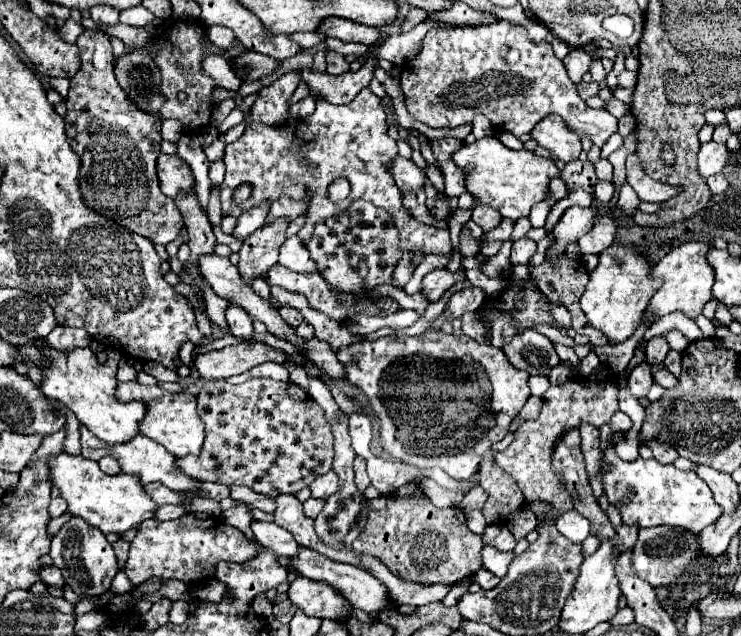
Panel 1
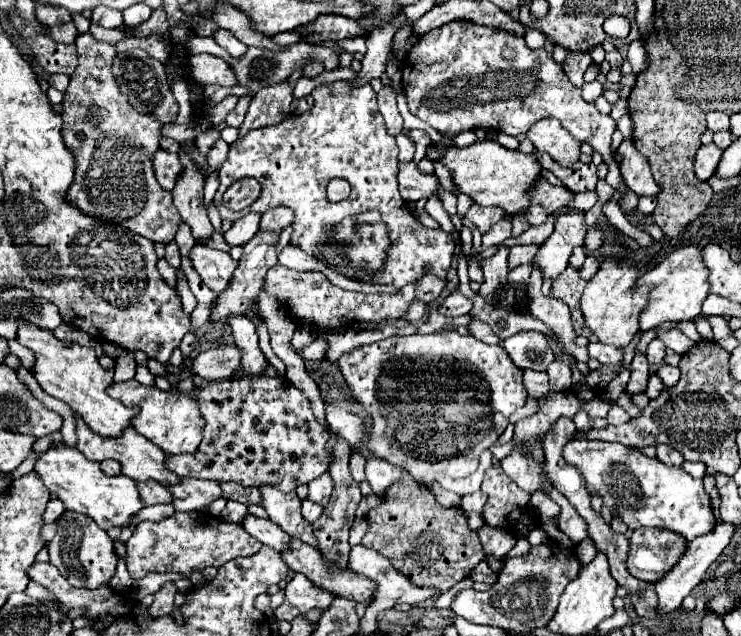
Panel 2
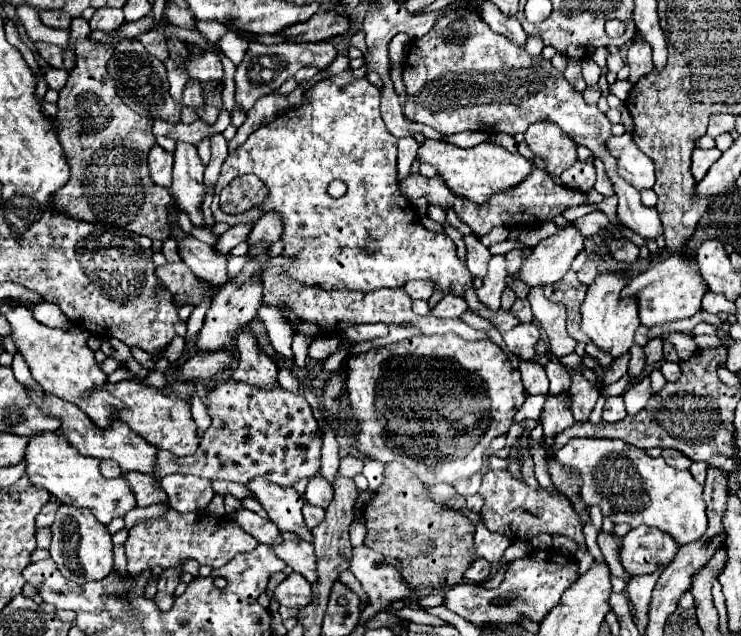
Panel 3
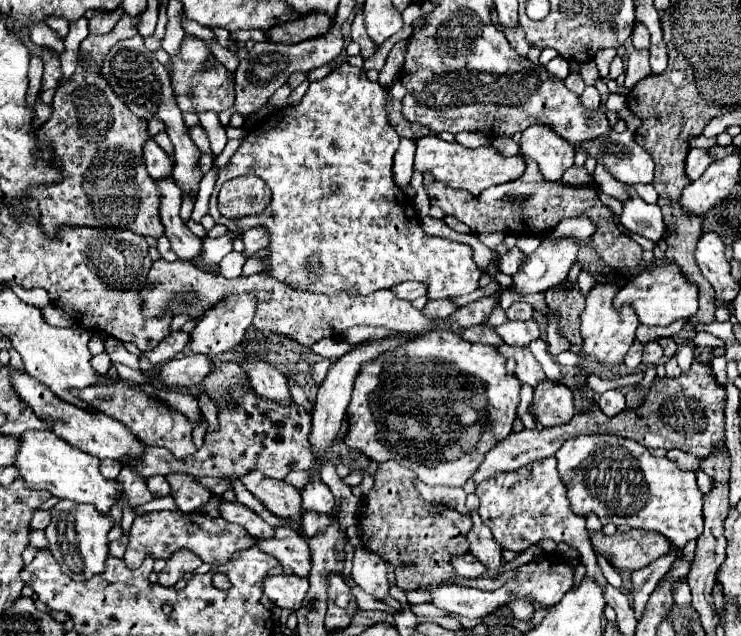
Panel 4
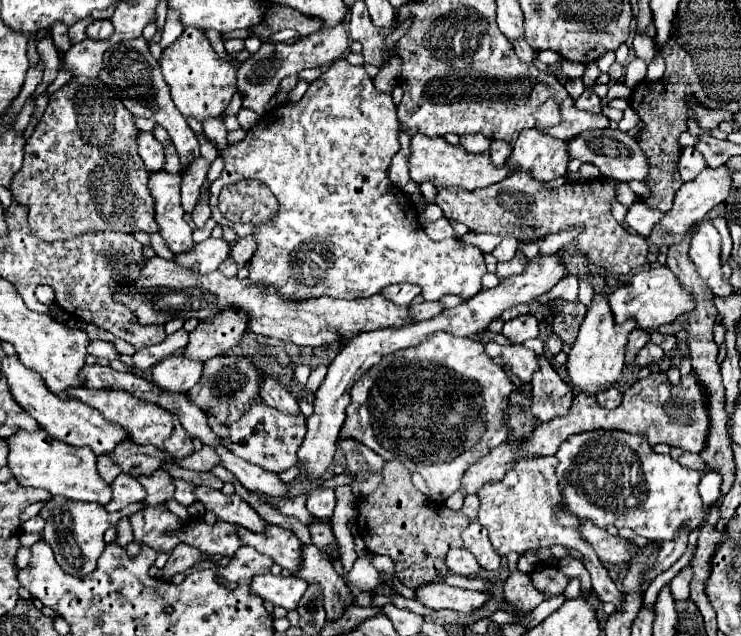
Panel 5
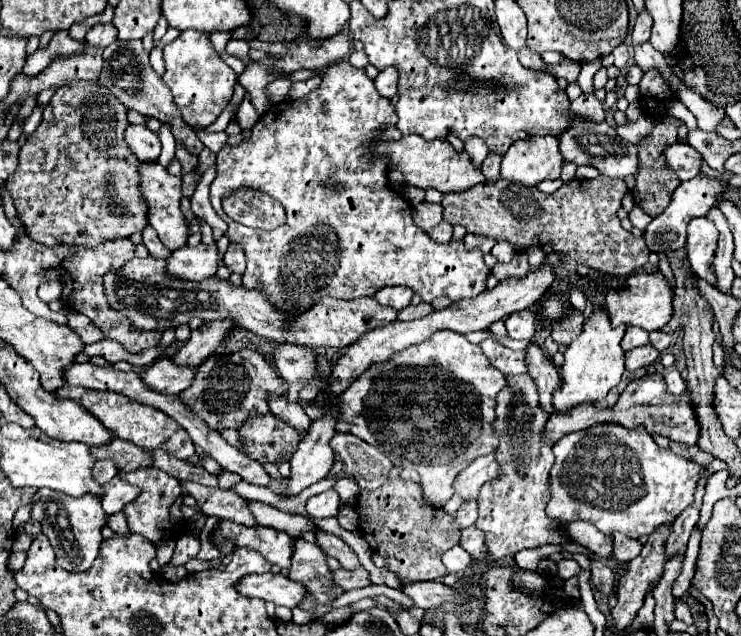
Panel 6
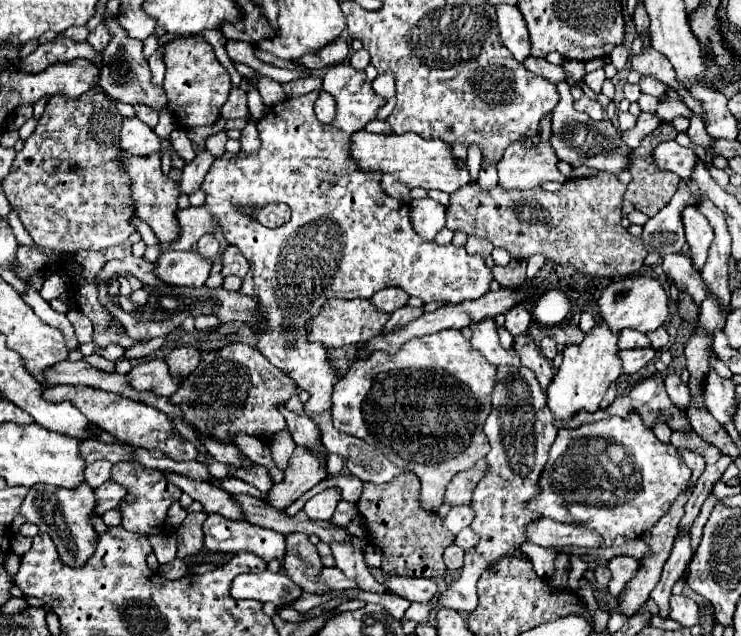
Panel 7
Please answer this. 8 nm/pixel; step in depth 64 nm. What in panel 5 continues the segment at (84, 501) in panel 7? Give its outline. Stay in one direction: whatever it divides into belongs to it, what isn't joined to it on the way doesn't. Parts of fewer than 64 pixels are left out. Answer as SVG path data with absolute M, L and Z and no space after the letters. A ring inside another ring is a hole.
M52 496L42 502L40 516L44 516L44 520L46 520L46 528L44 528L42 536L50 544L50 548L54 550L54 556L56 556L56 562L60 564L60 568L76 578L82 578L96 568L96 560L106 546L104 532L110 526L114 526L118 518L130 516L140 511L141 508L141 503L134 503L119 512L110 513L106 512L104 506L100 506L100 504L64 500L60 496Z

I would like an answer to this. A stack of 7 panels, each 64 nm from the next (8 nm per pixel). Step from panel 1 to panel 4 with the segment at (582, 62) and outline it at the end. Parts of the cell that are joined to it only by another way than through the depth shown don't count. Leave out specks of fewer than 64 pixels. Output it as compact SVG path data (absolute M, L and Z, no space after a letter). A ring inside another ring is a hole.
M570 74L570 76L564 80L564 84L566 84L566 88L568 88L570 92L574 92L576 96L580 96L580 94L584 92L584 88L586 88L586 84L584 84L584 80L582 80L580 74Z

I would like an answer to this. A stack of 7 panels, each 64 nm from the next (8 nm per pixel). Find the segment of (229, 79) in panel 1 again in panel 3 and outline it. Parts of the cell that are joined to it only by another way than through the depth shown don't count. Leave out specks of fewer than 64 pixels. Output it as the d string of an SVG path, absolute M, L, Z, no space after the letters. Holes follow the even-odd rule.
M204 52L200 58L190 58L186 62L186 70L190 78L196 78L200 82L206 80L224 80L220 58L212 52Z

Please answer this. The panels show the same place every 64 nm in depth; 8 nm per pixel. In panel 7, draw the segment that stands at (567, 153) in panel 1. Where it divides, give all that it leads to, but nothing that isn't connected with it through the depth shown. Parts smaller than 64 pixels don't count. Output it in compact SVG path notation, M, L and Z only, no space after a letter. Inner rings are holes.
M546 116L540 122L540 136L544 136L540 140L538 146L532 148L524 148L522 144L512 144L502 160L498 162L498 186L504 190L528 190L528 188L538 188L544 182L556 180L556 182L564 182L566 178L560 174L560 170L556 168L558 158L554 154L554 150L548 144L548 138L552 135L550 117Z

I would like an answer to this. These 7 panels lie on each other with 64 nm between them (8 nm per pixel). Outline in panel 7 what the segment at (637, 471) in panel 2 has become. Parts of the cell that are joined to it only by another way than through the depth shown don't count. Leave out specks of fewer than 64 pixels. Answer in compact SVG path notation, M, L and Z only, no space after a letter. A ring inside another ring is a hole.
M628 412L626 418L612 416L606 420L582 424L576 430L562 428L550 448L548 464L540 474L540 496L536 496L528 508L556 522L582 524L588 530L598 532L602 536L602 546L610 548L618 536L634 540L648 532L668 512L676 496L688 486L690 474L692 472L684 460L680 460L678 450L672 444L660 442L644 424L644 420L636 416L636 412Z

